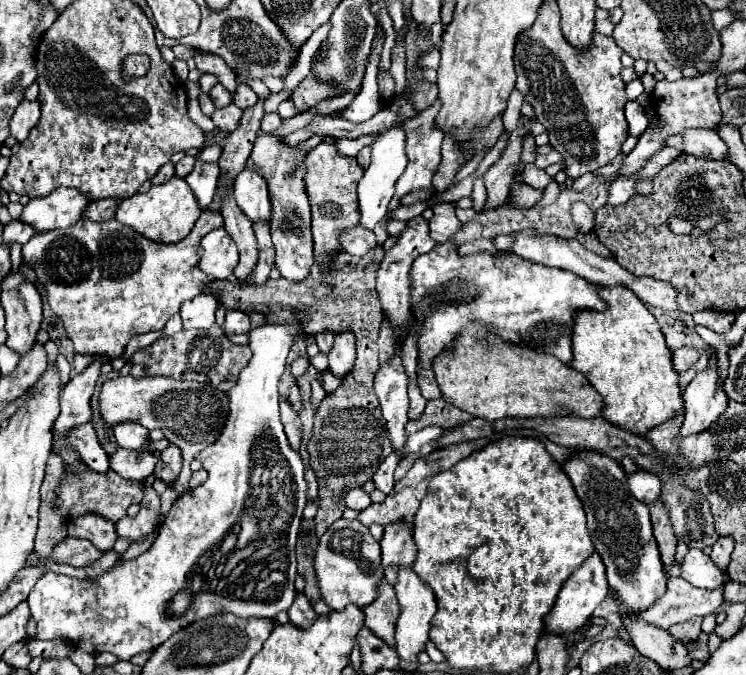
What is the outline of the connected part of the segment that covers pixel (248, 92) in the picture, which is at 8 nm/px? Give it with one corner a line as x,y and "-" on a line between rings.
239,84
237,92
235,92
235,96
233,96
233,102
235,102
241,110
255,106
255,104
257,104
257,100
259,100
259,98
257,98
257,94
255,94
247,84

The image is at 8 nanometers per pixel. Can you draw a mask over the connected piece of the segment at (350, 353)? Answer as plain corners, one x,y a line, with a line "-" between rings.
337,332
333,348
329,352
329,368
335,376
343,376
353,368
355,362
355,334

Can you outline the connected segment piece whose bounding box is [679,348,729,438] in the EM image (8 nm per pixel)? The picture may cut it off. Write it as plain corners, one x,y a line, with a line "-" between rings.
707,348
707,356
709,356
707,368
701,370
683,390
685,420
679,438
707,430
727,408
729,398
723,392
723,386
719,384
719,366
715,350

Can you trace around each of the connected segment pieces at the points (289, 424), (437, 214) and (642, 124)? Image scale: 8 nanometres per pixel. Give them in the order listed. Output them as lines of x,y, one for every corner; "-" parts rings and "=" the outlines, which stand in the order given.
281,400
281,420
285,426
285,434
291,442
291,446
297,450
299,442
301,442
301,422
297,412
291,408
291,404
287,400
=
443,202
433,206
433,218
429,220
429,228
431,228
431,238
437,244
449,242
451,236
455,236
455,232
459,232
461,228
461,222
455,216
455,204
=
627,102
625,104
625,118
629,122
629,134
633,136
639,136
647,130
649,126
649,120
645,116
645,110
639,102

